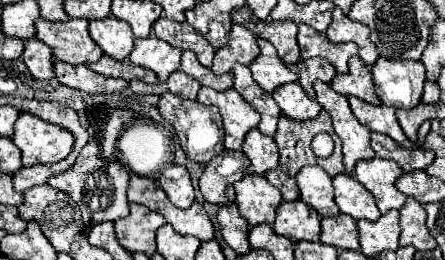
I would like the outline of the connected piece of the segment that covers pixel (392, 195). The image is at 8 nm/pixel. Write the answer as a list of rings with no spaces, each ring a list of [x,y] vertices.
[[[373,157],[371,161],[359,161],[355,165],[355,179],[365,185],[367,191],[371,191],[381,213],[389,209],[401,209],[407,199],[393,185],[399,175],[403,175],[403,171],[389,159]]]

